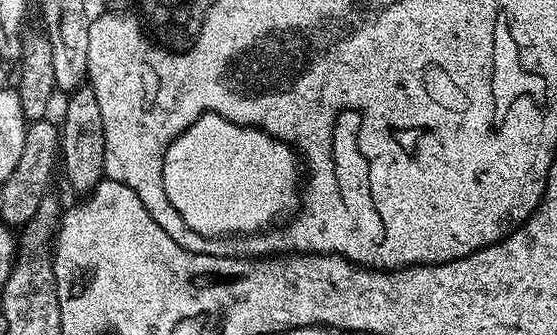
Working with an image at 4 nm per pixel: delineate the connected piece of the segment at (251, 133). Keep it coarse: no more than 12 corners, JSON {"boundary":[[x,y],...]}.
{"boundary":[[209,111],[162,180],[188,229],[250,235],[298,195],[299,156]]}

